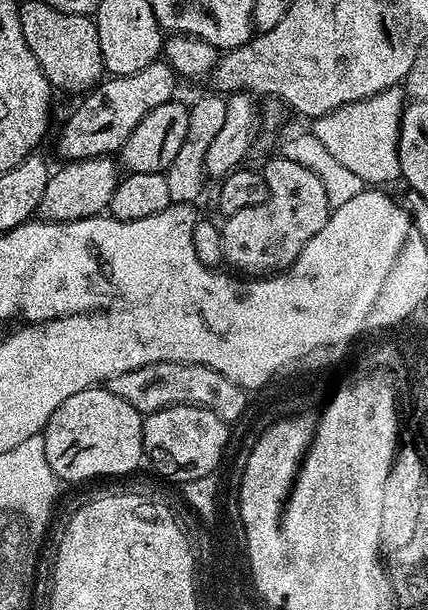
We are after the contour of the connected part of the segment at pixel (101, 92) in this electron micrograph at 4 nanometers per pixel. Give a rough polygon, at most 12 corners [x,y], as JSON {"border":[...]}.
{"border":[[164,59],[78,100],[60,160],[120,154],[147,111],[178,96]]}

